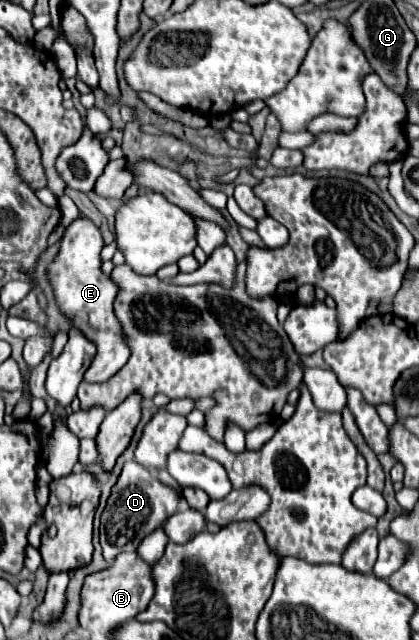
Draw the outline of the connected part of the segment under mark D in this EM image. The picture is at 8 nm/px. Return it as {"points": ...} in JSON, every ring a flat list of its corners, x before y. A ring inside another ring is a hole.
{"points":[[127,461,101,517,101,547,105,561,111,563,119,553,135,551,149,533,177,511,177,503,179,493,175,489,163,485,157,477,151,477,143,465]]}

